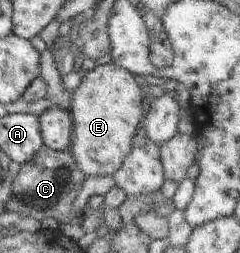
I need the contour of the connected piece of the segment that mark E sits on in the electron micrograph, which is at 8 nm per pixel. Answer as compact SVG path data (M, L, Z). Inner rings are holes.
M106 58L85 72L80 85L73 90L70 103L73 123L70 152L86 178L113 176L133 148L138 125L144 117L143 96L134 75Z

